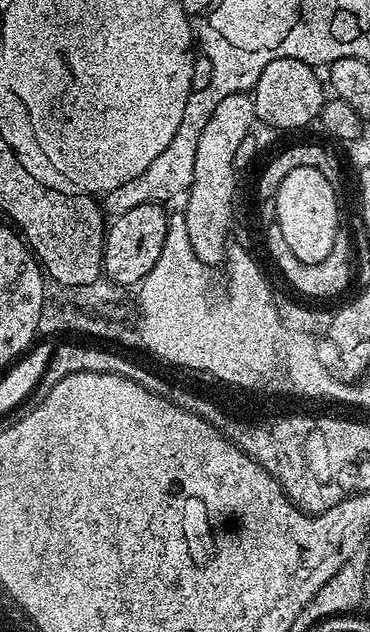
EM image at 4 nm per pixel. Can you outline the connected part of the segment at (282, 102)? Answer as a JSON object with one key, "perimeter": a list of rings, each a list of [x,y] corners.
{"perimeter":[[[269,61],[269,65],[261,69],[261,77],[257,77],[257,85],[253,88],[256,120],[279,131],[295,131],[298,127],[314,124],[325,102],[325,83],[319,80],[319,74],[316,68],[310,67],[305,61]]]}

